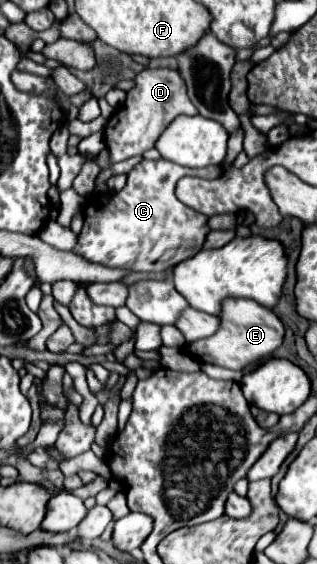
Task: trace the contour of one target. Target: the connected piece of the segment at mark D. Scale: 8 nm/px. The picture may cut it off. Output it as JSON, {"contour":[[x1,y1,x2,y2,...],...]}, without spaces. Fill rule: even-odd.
{"contour":[[146,68,134,78,134,88,128,90,126,102,118,108,106,128,104,128,104,142,110,152,112,162,122,162,132,156,142,156,146,150,154,148,160,134,168,128,168,124,180,114,198,114,194,104,186,94,186,84,176,70,170,68]]}

